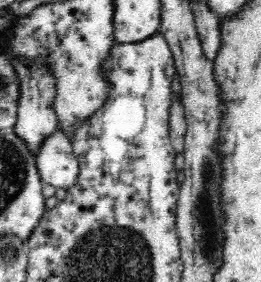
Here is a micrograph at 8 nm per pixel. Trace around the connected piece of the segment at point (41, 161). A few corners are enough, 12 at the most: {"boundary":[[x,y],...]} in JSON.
{"boundary":[[60,127],[38,146],[44,185],[66,189],[79,163]]}

